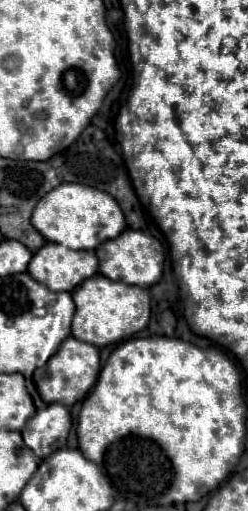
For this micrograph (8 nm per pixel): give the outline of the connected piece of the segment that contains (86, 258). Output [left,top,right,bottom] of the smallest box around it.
[29,243,97,291]

